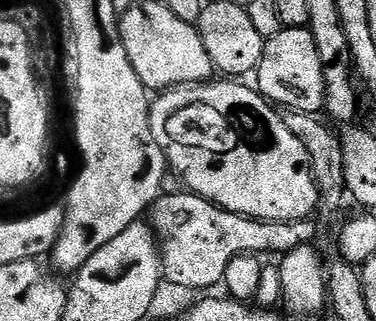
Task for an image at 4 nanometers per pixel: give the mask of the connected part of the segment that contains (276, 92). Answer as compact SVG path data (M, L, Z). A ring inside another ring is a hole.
M307 27L302 29L281 28L278 35L265 40L264 54L254 74L254 80L257 81L255 84L259 92L269 102L277 106L285 105L283 108L288 111L316 115L326 105L324 66L324 62L318 55L318 47L311 29Z

